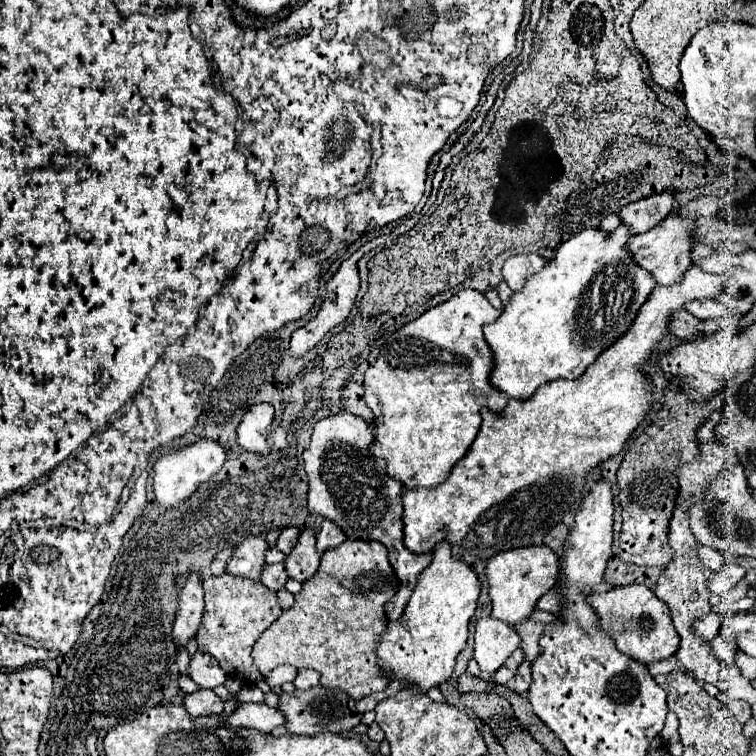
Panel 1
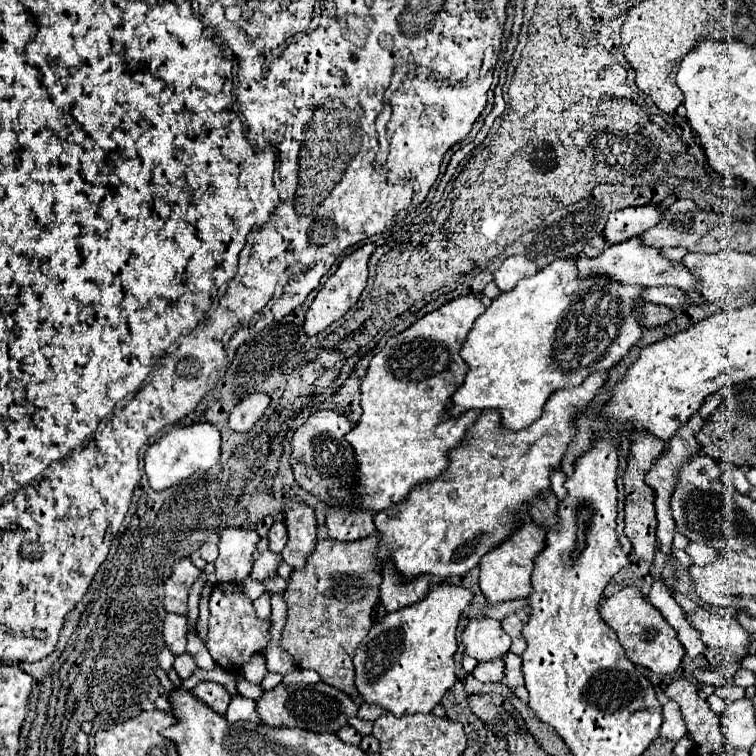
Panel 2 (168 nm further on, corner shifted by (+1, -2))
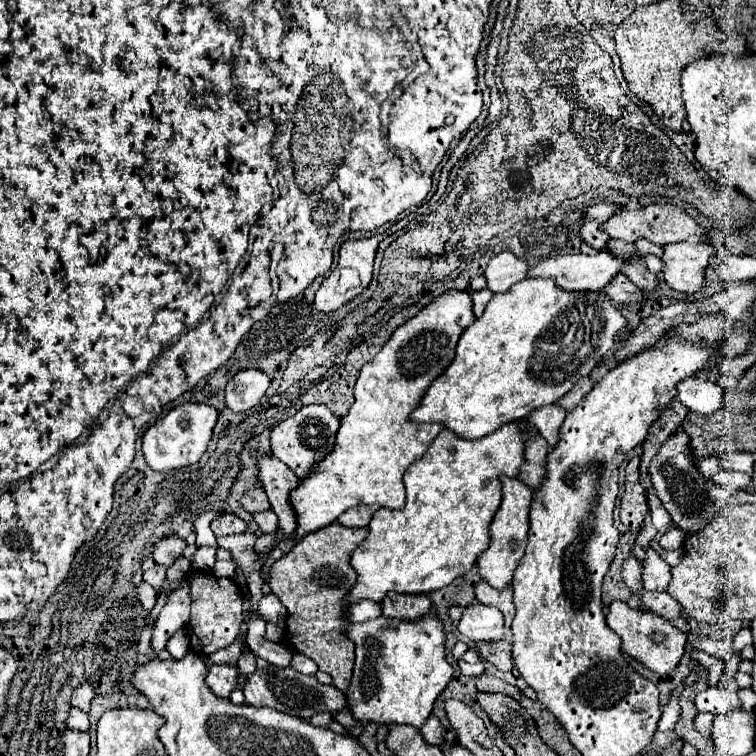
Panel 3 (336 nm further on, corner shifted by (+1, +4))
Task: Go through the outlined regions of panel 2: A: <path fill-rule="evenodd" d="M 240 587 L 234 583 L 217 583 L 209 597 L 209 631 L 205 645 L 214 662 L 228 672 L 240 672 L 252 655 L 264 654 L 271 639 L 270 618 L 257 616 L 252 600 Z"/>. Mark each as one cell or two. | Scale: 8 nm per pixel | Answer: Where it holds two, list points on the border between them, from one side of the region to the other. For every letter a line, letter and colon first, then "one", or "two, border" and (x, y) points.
A: one

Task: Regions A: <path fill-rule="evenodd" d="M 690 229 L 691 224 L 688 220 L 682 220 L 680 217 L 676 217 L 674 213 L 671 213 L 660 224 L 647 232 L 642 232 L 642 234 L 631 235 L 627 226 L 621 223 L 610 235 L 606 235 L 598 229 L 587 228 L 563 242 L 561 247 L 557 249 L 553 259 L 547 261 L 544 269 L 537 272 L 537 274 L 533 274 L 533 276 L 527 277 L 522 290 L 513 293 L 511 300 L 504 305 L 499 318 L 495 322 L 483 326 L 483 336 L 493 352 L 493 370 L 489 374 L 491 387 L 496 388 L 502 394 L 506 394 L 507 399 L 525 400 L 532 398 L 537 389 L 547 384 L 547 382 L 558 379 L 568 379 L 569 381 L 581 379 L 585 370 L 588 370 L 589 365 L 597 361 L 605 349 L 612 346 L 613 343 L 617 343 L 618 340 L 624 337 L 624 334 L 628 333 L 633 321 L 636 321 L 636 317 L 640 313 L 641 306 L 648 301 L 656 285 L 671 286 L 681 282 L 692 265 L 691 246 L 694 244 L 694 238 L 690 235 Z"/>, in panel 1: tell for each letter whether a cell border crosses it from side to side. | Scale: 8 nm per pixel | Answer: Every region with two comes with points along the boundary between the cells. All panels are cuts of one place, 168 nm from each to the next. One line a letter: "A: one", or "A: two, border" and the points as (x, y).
A: two, border (632, 235), (625, 243), (626, 250), (642, 269), (652, 275), (657, 284)

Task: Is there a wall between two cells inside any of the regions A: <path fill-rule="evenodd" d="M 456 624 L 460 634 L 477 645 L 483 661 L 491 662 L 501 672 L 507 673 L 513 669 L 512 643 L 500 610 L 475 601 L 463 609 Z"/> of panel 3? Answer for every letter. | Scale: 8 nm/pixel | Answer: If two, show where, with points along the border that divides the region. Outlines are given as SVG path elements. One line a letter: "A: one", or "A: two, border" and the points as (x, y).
A: two, border (508, 638), (480, 641), (477, 645)

